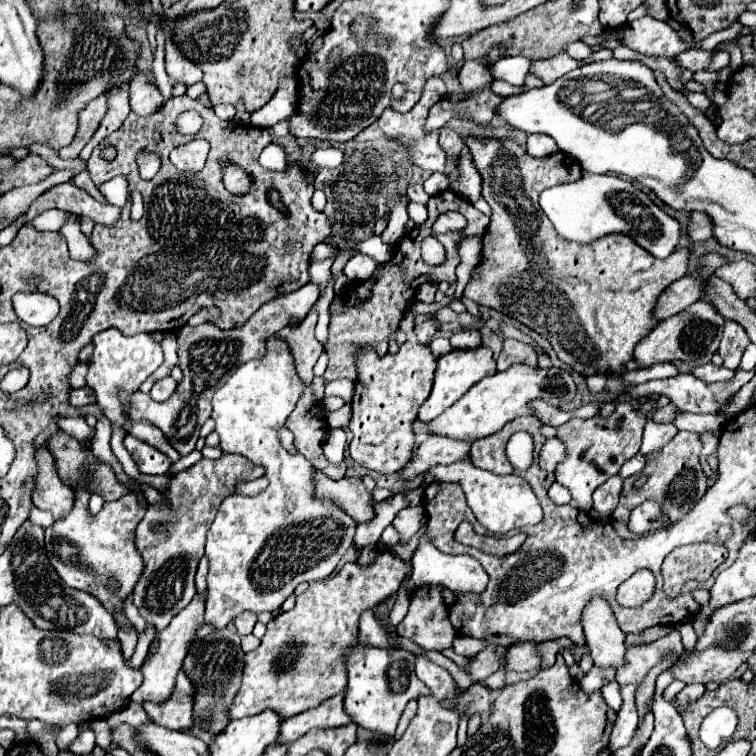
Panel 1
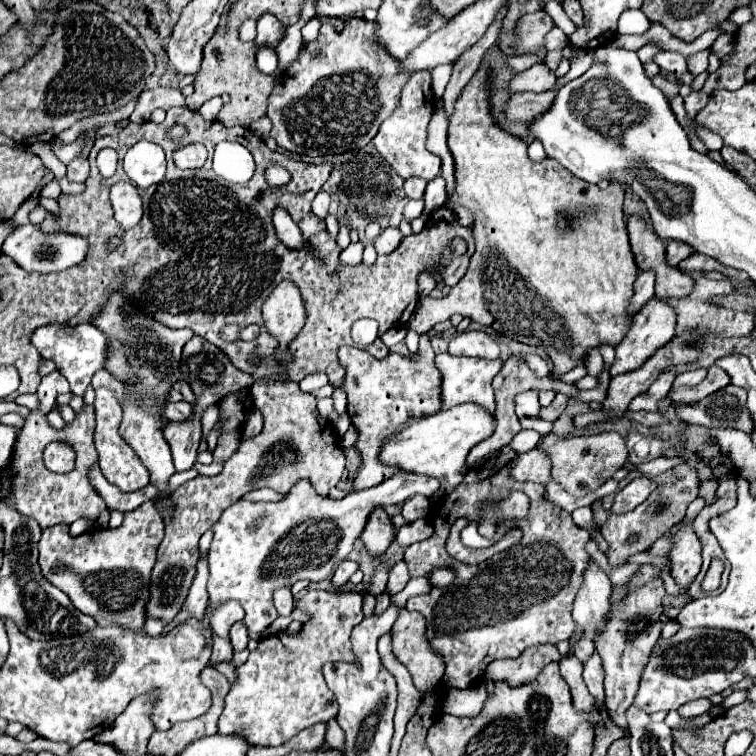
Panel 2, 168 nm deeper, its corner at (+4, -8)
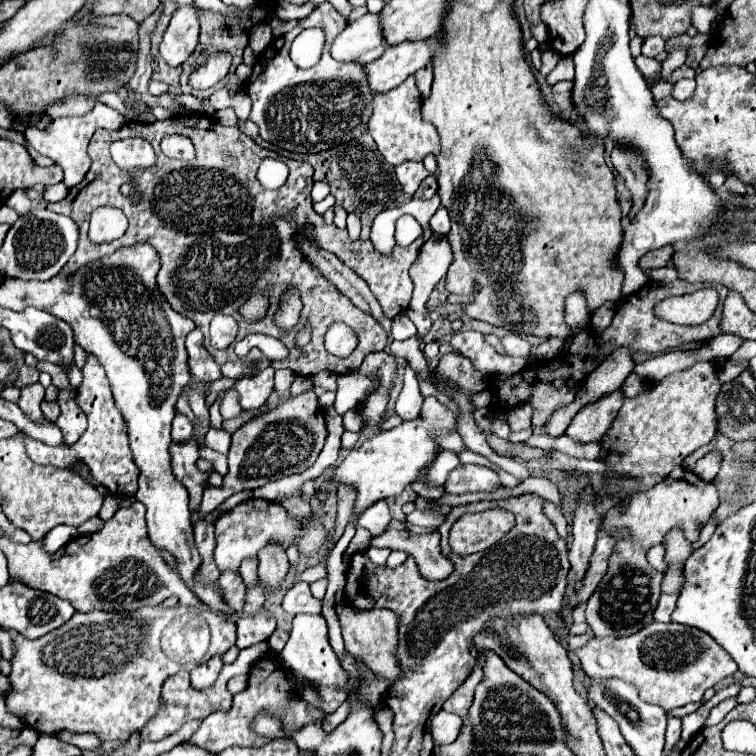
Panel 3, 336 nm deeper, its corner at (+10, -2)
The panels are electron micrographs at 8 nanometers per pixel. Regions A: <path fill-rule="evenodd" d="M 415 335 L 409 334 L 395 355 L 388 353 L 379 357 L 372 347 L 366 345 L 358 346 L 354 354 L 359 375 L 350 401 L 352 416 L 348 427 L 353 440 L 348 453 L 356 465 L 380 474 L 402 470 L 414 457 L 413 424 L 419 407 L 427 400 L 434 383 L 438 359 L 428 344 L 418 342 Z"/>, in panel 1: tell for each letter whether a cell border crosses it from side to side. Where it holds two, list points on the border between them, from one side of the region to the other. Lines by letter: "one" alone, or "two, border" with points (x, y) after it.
A: one

